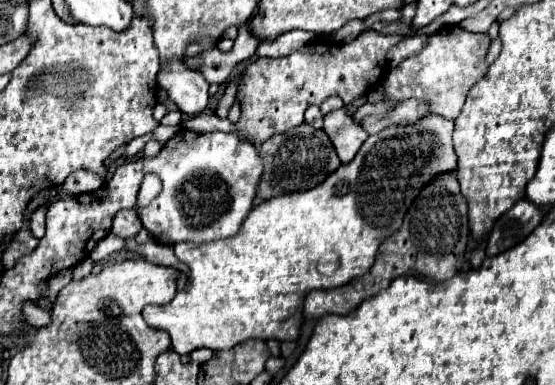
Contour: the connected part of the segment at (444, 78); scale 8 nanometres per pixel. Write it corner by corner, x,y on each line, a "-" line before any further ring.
458,25
454,27
444,27
438,33
430,37
430,43
414,57
402,61
396,69
390,69
390,73
384,79
384,89
388,95
388,103
378,103
378,105
362,105
358,107
362,111
362,117
366,115
386,115
396,103
404,99
420,99
428,101
432,107
432,113
442,115
446,119
456,119
464,107
466,95
472,89
474,83
478,83
486,75
486,51
488,51
488,35
482,33
468,33
460,29

